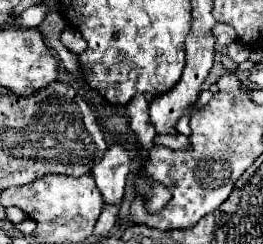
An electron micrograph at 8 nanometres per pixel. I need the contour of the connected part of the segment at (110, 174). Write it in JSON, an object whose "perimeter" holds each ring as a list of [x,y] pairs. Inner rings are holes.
{"perimeter":[[[110,141],[102,161],[92,169],[92,177],[106,203],[118,203],[124,197],[130,165],[132,151],[128,151],[128,147],[124,147],[120,141]]]}

